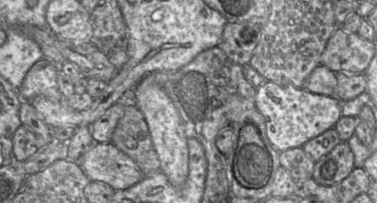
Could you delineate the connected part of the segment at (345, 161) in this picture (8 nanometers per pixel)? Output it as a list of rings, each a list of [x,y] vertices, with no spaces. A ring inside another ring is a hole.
[[[341,141],[315,163],[312,177],[321,185],[332,186],[349,176],[354,168],[354,154],[348,142]]]

